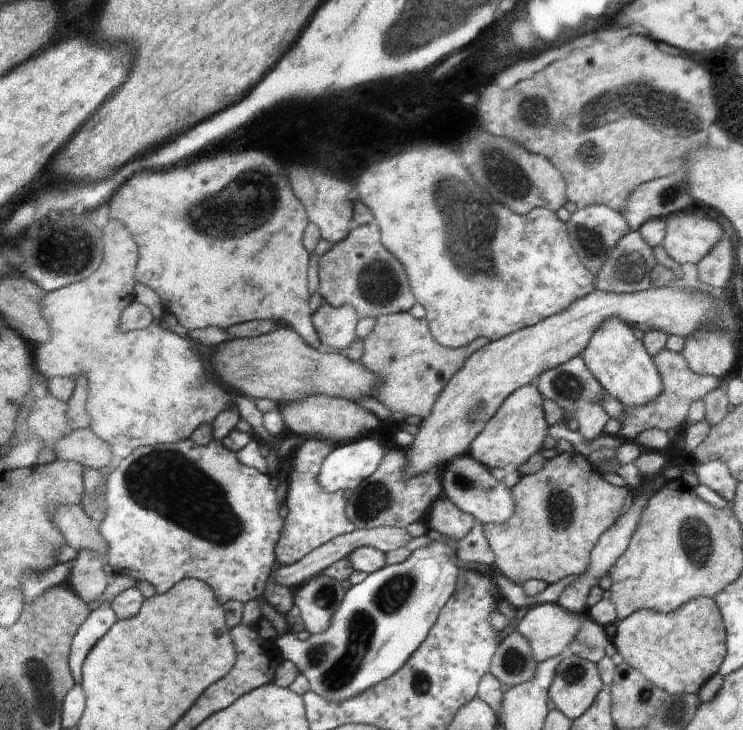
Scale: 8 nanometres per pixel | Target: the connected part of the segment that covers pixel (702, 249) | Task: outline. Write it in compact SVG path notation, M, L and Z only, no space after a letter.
M678 214L666 219L662 248L678 264L698 264L721 242L722 228L714 220L694 214Z

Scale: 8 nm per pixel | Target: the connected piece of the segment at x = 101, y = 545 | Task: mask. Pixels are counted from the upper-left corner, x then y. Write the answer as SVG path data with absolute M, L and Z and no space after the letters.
M74 504L58 508L54 512L54 520L62 528L68 544L78 552L88 548L100 552L104 559L110 554L110 546L106 544L101 531L101 523L92 520L82 505Z

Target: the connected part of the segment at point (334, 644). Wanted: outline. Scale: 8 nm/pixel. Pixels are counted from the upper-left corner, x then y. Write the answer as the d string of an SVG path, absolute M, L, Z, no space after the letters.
M452 538L432 540L426 547L414 550L404 562L384 565L372 572L362 582L347 589L344 602L338 607L328 630L322 634L312 634L306 639L298 639L288 632L273 640L280 655L293 662L298 672L306 676L310 690L326 697L326 700L346 702L360 696L362 692L372 690L398 672L420 648L444 604L454 594L459 576L459 567L455 562L456 546L457 541Z

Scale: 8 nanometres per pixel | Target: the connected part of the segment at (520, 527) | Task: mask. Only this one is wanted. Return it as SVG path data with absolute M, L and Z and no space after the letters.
M574 451L558 453L546 461L542 469L523 475L511 491L516 502L514 514L502 524L484 523L483 534L495 556L494 569L519 585L528 580L542 580L549 585L566 576L585 573L590 568L593 548L616 522L628 494L626 486L617 487L605 482L590 461Z

